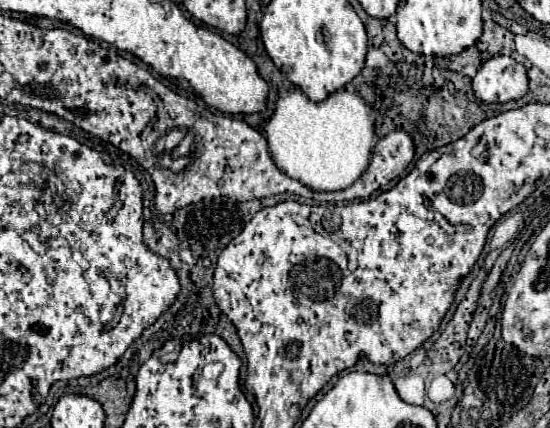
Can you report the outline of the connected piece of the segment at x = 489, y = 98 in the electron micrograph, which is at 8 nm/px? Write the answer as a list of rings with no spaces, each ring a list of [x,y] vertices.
[[[491,57],[473,77],[473,91],[485,103],[505,103],[527,93],[527,71],[513,57]]]

